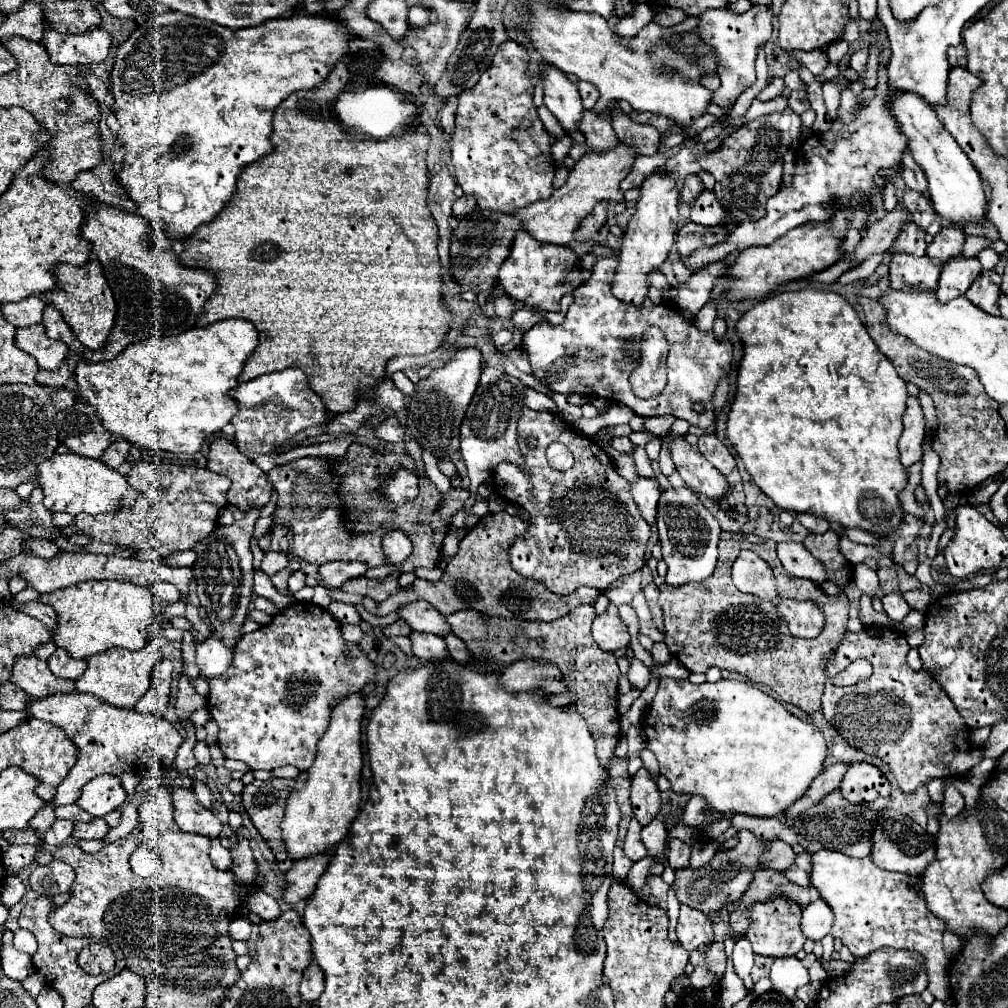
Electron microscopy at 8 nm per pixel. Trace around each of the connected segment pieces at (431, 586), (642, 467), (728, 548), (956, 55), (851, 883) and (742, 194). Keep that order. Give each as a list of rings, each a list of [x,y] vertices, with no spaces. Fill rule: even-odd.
[[[506,511],[488,513],[460,541],[460,551],[448,563],[440,581],[430,583],[424,579],[416,579],[412,583],[412,589],[400,591],[396,595],[390,595],[388,601],[382,601],[378,607],[378,615],[388,615],[390,611],[398,611],[400,607],[414,601],[428,601],[444,615],[452,615],[462,609],[476,609],[490,617],[502,617],[502,619],[514,617],[528,621],[530,619],[552,621],[560,619],[560,615],[566,615],[578,605],[584,603],[592,605],[600,595],[600,591],[596,589],[580,587],[580,591],[574,591],[572,595],[554,595],[542,583],[532,583],[532,579],[524,579],[514,571],[508,557],[508,549],[518,537],[526,535],[526,531],[528,525],[520,517],[508,515]]]
[[[636,447],[634,449],[634,463],[636,463],[636,469],[642,471],[642,475],[654,475],[652,465],[650,465],[650,459],[648,459],[644,447]]]
[[[772,539],[760,545],[752,545],[748,541],[720,541],[718,547],[720,555],[718,555],[718,565],[716,571],[712,573],[712,577],[706,583],[686,583],[680,587],[672,587],[672,585],[662,585],[660,587],[660,605],[664,609],[664,641],[670,649],[670,653],[682,661],[682,665],[690,671],[690,673],[706,673],[708,667],[718,667],[718,669],[728,669],[728,671],[736,671],[744,677],[748,677],[754,683],[760,685],[768,685],[772,691],[776,691],[780,695],[782,701],[788,701],[792,705],[798,705],[802,711],[806,713],[814,713],[820,709],[820,699],[824,693],[824,683],[826,683],[826,657],[832,653],[832,641],[828,635],[844,635],[846,633],[846,623],[848,623],[848,597],[844,593],[838,595],[824,595],[822,589],[818,587],[818,583],[810,581],[810,579],[800,579],[800,577],[788,577],[782,569],[782,563],[776,555],[776,543]],[[742,549],[752,549],[754,553],[758,553],[760,557],[766,557],[766,561],[772,565],[774,575],[778,579],[778,591],[784,597],[792,597],[792,599],[810,599],[816,597],[816,601],[820,601],[822,611],[826,613],[826,625],[824,625],[824,633],[820,633],[816,639],[798,639],[792,637],[786,623],[780,619],[780,615],[776,615],[774,607],[770,603],[762,603],[756,597],[750,597],[742,591],[738,591],[732,581],[730,581],[730,567],[732,561],[736,559],[736,555]]]
[[[958,45],[958,47],[950,47],[948,49],[948,57],[950,57],[950,65],[966,65],[966,51],[964,51],[964,45]]]
[[[820,849],[812,855],[810,881],[834,911],[836,919],[830,933],[842,939],[854,957],[866,957],[880,947],[916,951],[924,957],[928,991],[940,1001],[946,1001],[950,997],[948,971],[952,967],[952,961],[944,955],[942,949],[944,921],[936,919],[928,911],[924,895],[920,891],[920,877],[880,869],[870,857],[856,859],[840,851]]]
[[[786,107],[784,113],[770,113],[744,123],[724,139],[722,149],[710,151],[700,159],[702,169],[716,177],[714,193],[718,201],[738,223],[756,221],[766,215],[766,201],[776,195],[782,183],[782,157],[790,143],[800,137],[800,127],[800,115]]]

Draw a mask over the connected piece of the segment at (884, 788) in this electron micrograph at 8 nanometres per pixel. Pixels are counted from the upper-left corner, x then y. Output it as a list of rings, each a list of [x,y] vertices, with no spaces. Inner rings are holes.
[[[862,761],[850,765],[840,791],[850,803],[870,803],[890,795],[890,783],[876,765]]]

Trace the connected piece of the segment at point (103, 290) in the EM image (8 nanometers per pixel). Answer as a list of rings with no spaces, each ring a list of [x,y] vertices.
[[[90,259],[82,267],[60,263],[54,269],[54,275],[58,279],[58,287],[44,295],[46,303],[54,305],[62,313],[64,321],[70,325],[70,329],[88,349],[92,351],[104,349],[108,343],[108,335],[112,333],[112,327],[116,323],[116,301],[114,301],[112,289],[108,287],[100,261]]]

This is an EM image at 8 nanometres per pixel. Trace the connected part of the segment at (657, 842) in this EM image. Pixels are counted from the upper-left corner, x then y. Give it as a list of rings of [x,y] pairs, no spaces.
[[[654,817],[648,825],[642,827],[642,841],[648,847],[652,857],[660,857],[662,861],[666,859],[666,855],[662,853],[664,841],[666,841],[666,827],[662,817]]]

